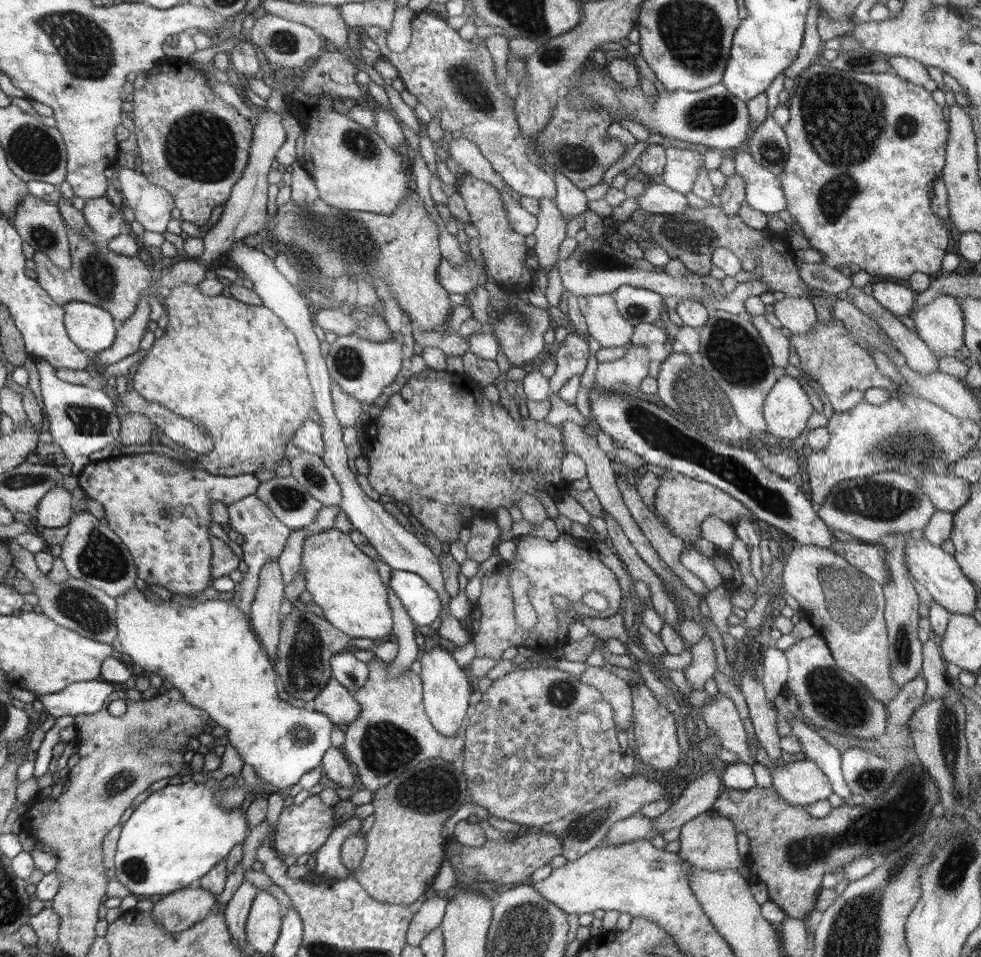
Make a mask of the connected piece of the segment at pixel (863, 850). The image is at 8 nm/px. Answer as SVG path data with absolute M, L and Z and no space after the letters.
M907 764L898 776L895 775L892 787L881 797L870 799L868 804L859 807L843 802L832 808L823 818L813 818L804 807L792 806L791 803L785 802L773 786L761 788L755 785L749 790L725 788L725 791L718 794L712 808L717 814L730 820L736 832L741 832L747 837L750 847L745 857L748 870L753 880L763 881L769 887L768 901L773 902L785 915L803 922L805 914L814 907L815 894L823 874L841 873L842 868L859 855L870 856L876 852L885 857L891 850L911 840L915 834L921 834L925 822L930 819L931 806L937 802L937 797L939 789L924 767L919 764Z

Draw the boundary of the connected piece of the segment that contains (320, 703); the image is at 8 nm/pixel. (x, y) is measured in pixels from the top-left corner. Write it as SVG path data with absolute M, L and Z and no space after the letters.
M333 677L329 678L324 689L309 703L309 709L328 715L337 726L347 726L359 716L360 704L354 694L341 686Z

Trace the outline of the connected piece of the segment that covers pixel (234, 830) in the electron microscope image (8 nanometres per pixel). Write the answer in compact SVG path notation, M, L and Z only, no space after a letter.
M185 779L178 785L166 785L150 793L146 801L137 807L133 818L129 818L122 827L118 848L115 854L115 877L126 890L133 895L169 895L191 886L191 882L200 881L212 870L226 861L231 849L243 843L249 831L245 813L241 807L224 809L217 798L216 791L204 783L193 784Z

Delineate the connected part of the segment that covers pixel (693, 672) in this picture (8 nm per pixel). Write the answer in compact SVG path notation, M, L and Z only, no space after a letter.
M703 636L699 643L689 646L692 659L689 665L683 669L684 678L691 684L692 691L703 691L703 683L709 680L716 671L715 667L715 651L713 651L713 643L709 642L708 636Z

